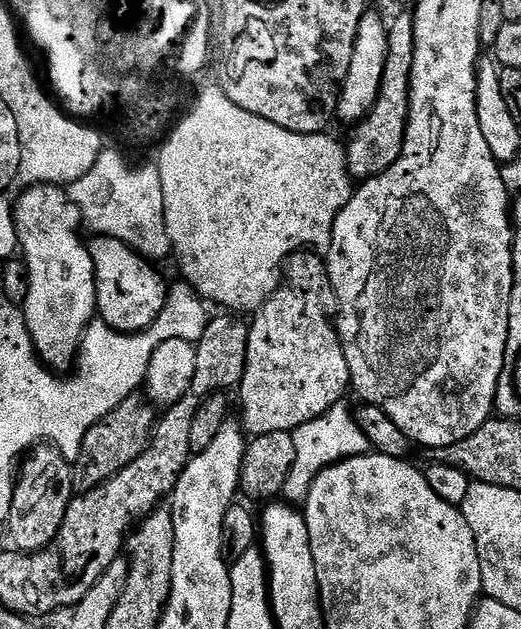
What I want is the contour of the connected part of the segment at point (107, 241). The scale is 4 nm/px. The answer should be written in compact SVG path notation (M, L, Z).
M95 236L88 248L94 264L97 316L117 333L140 333L158 318L166 305L167 286L153 269L151 262L115 237Z

